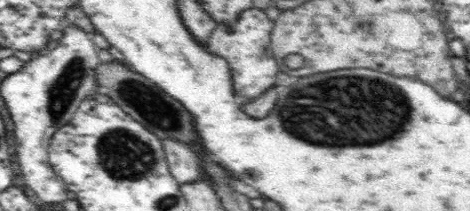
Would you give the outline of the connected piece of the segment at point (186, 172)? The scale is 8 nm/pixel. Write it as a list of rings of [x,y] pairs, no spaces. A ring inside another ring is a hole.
[[[163,139],[163,148],[167,154],[169,170],[173,178],[181,184],[195,182],[201,178],[201,160],[197,156],[197,150],[193,150],[189,144],[177,140]]]

